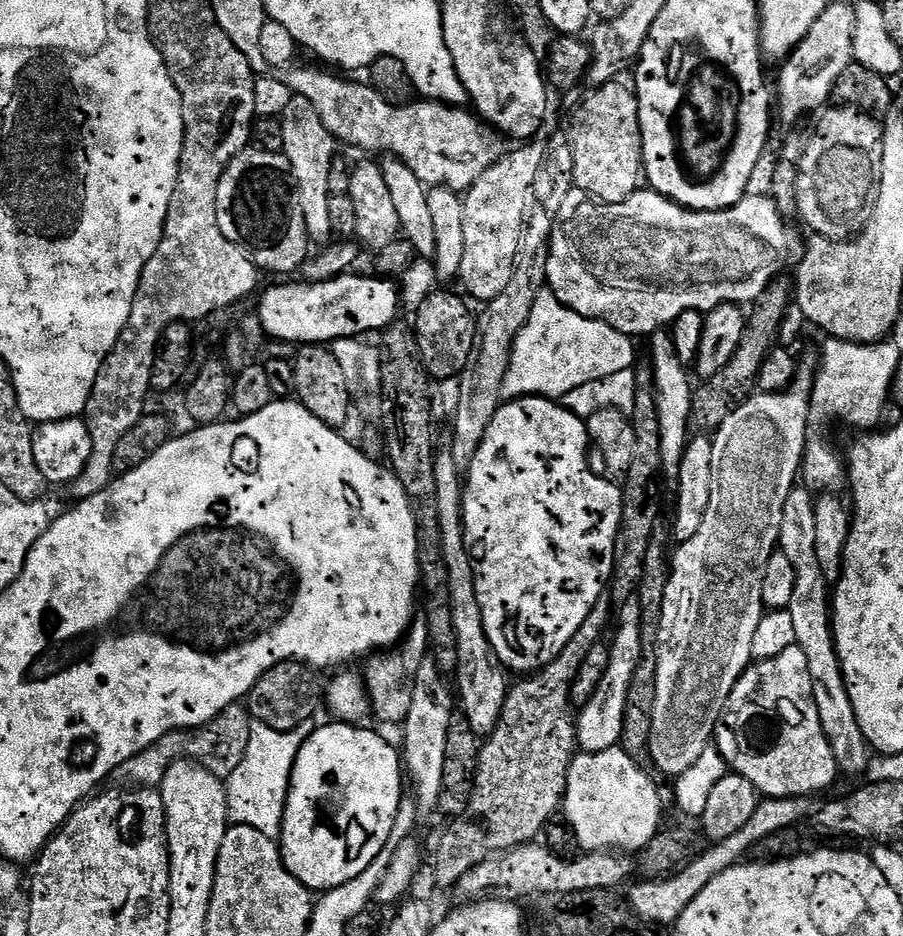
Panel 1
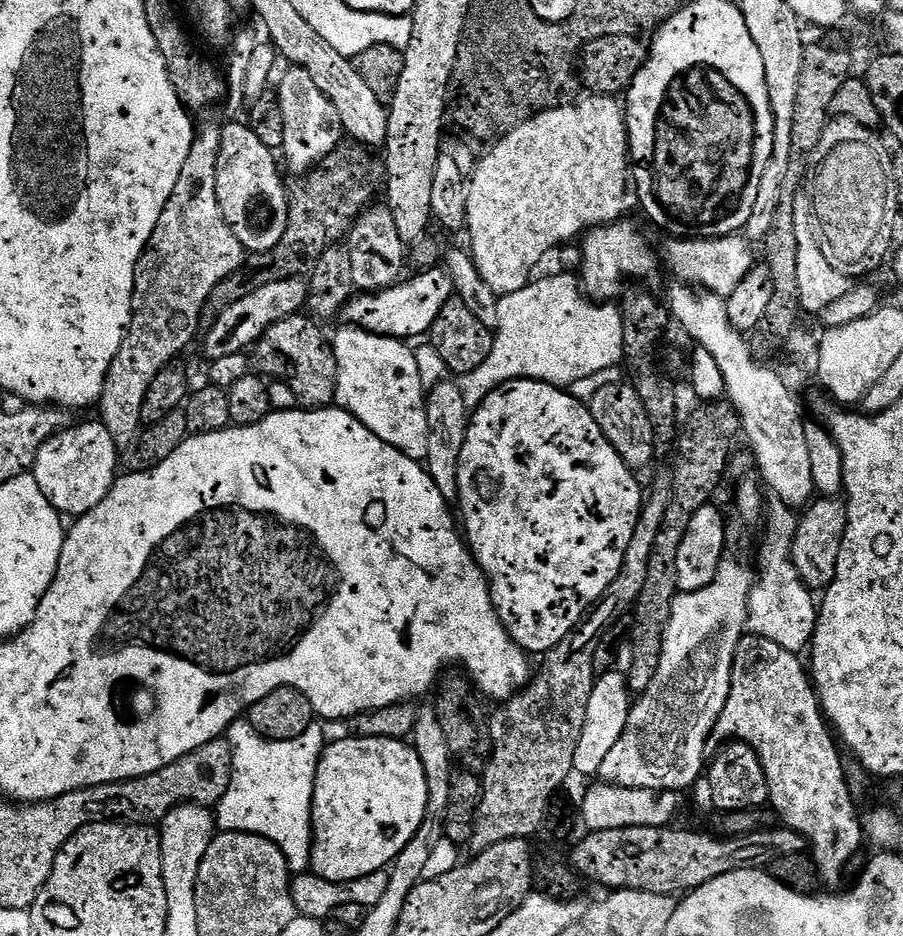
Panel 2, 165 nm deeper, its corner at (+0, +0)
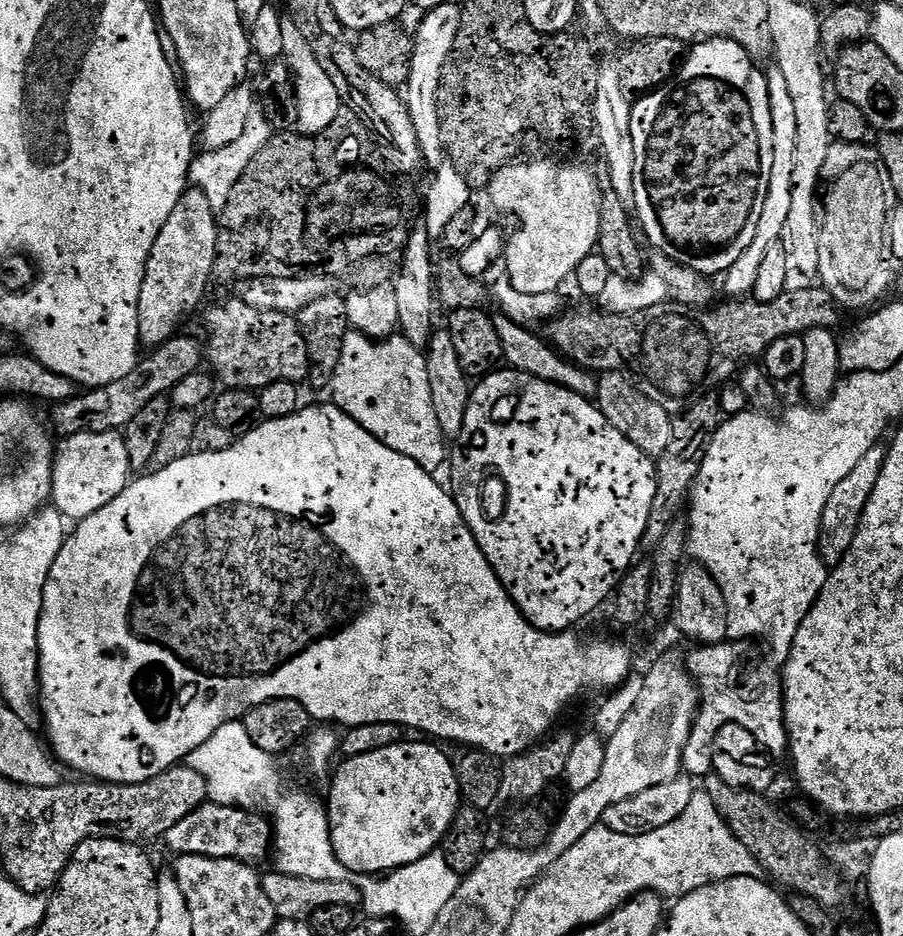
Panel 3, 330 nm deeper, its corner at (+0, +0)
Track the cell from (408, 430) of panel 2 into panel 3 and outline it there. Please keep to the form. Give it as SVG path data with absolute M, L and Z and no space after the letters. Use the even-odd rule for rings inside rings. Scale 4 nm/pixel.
M349 330L342 342L342 358L338 358L338 370L334 370L330 381L331 403L341 408L358 426L370 430L374 438L378 438L390 450L398 450L398 454L406 454L406 458L414 458L422 470L433 474L445 467L450 456L449 445L442 434L442 426L438 426L438 417L434 415L434 398L430 395L430 370L428 357L421 349L410 346L403 336L393 334L386 340L372 340L369 336Z

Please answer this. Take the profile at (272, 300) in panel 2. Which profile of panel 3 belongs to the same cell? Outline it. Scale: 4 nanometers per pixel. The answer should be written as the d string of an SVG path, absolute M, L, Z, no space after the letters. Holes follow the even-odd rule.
M177 334L164 344L153 347L148 357L137 363L126 378L110 382L99 388L88 388L68 401L57 403L51 410L50 424L61 437L82 434L83 432L114 432L123 430L127 424L154 398L168 396L172 388L178 386L184 378L198 371L202 364L202 344L192 336ZM145 359L145 360L144 360ZM201 360L201 364L200 364ZM84 392L84 393L83 393ZM56 428L57 429L56 429Z

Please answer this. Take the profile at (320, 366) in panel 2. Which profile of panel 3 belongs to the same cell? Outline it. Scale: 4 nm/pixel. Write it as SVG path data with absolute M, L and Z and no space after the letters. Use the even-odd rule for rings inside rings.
M236 298L210 309L204 316L204 324L208 327L206 360L212 363L211 371L224 388L259 390L270 386L270 382L299 385L307 381L306 342L295 315L258 310L244 299Z

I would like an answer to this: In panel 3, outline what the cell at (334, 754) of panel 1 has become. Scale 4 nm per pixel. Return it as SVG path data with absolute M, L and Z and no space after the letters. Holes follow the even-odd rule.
M420 738L412 739L416 740L409 739L394 746L386 746L386 750L347 757L343 761L345 764L331 773L332 789L326 799L330 838L336 860L342 862L349 873L387 874L437 851L454 822L456 811L462 806L455 763L451 759L448 761L447 754L435 748L440 747L435 743Z

